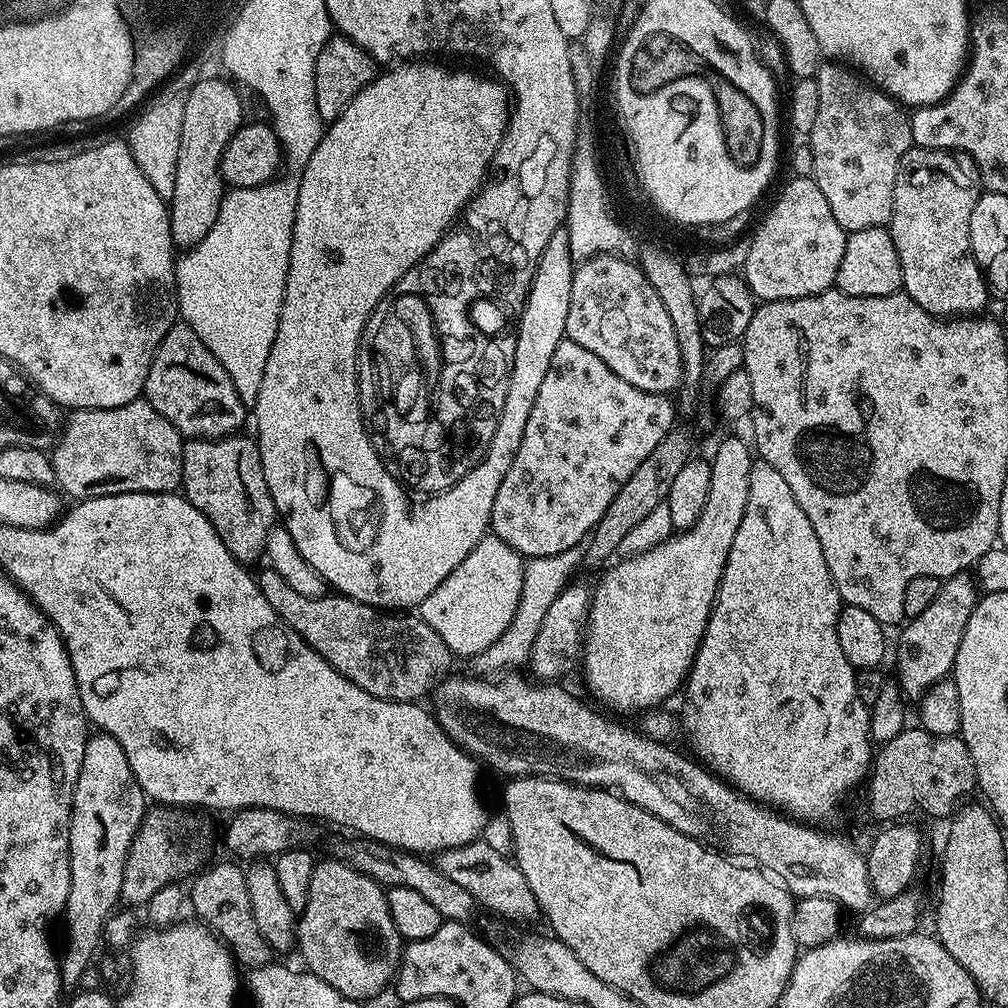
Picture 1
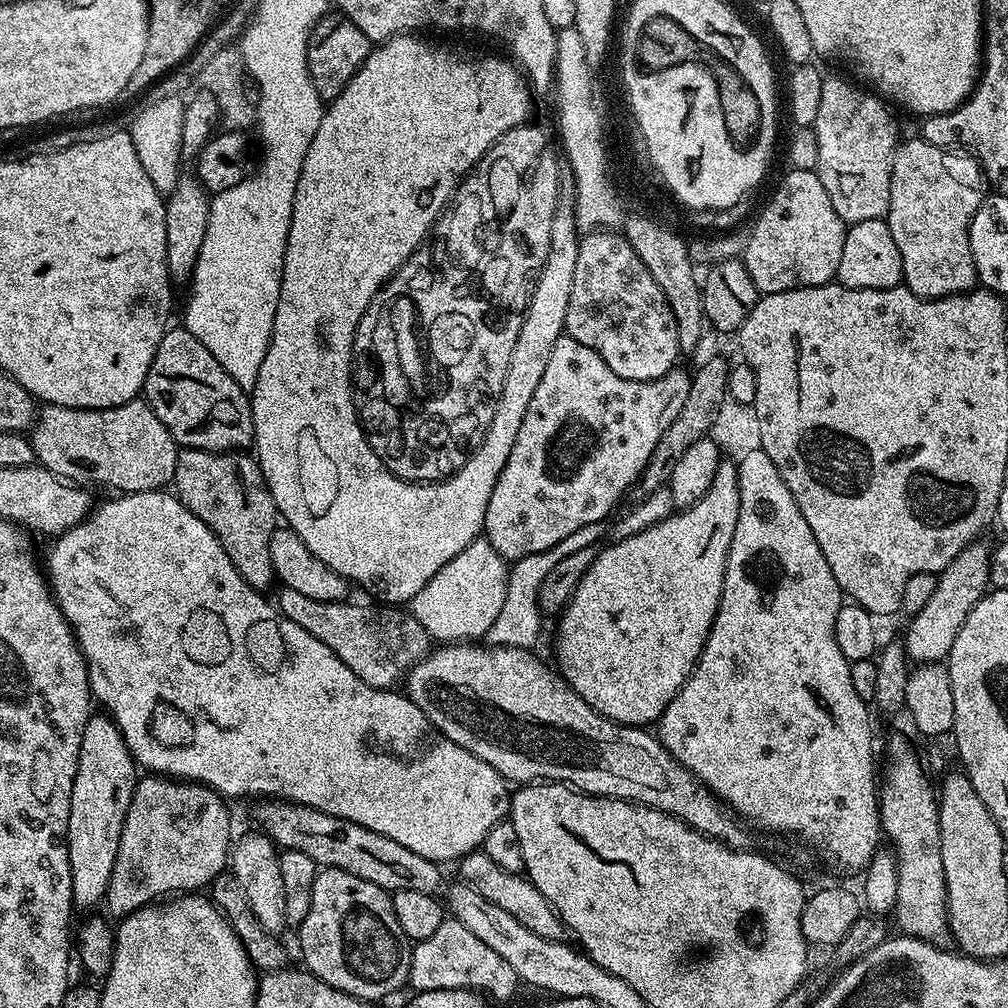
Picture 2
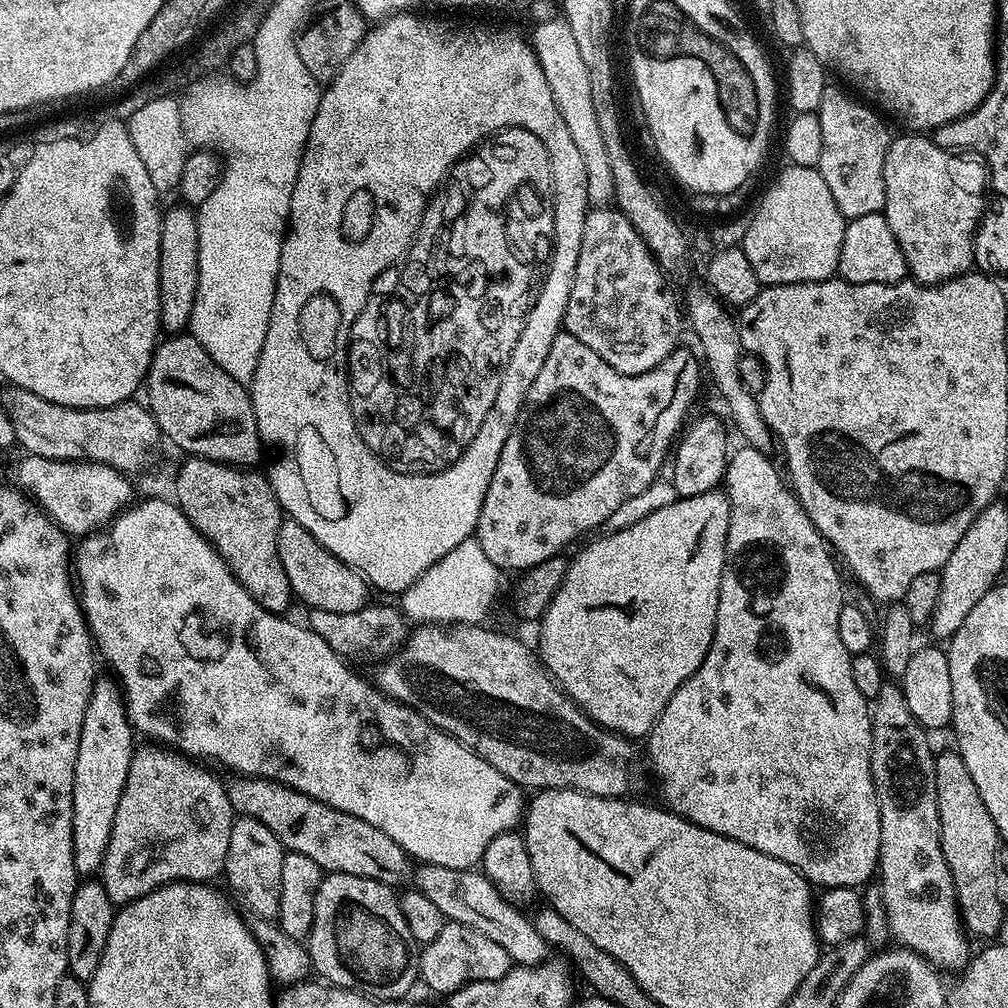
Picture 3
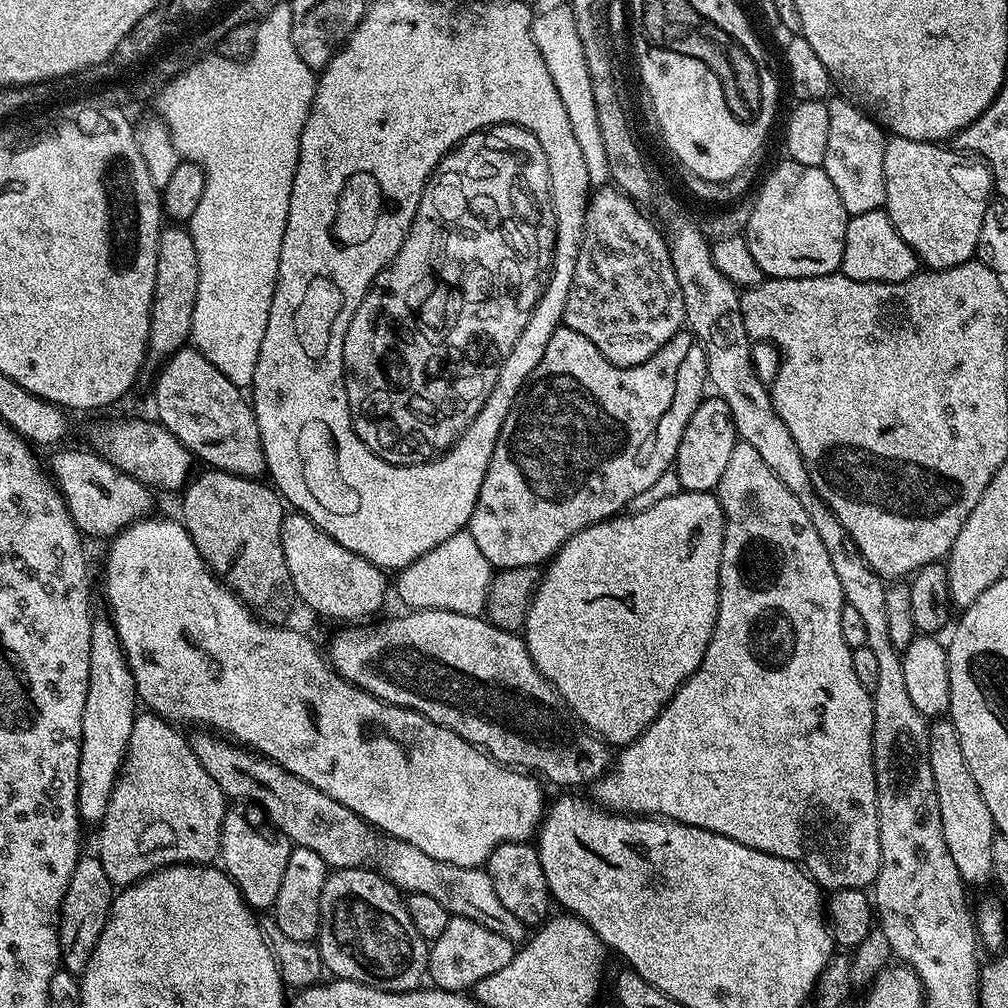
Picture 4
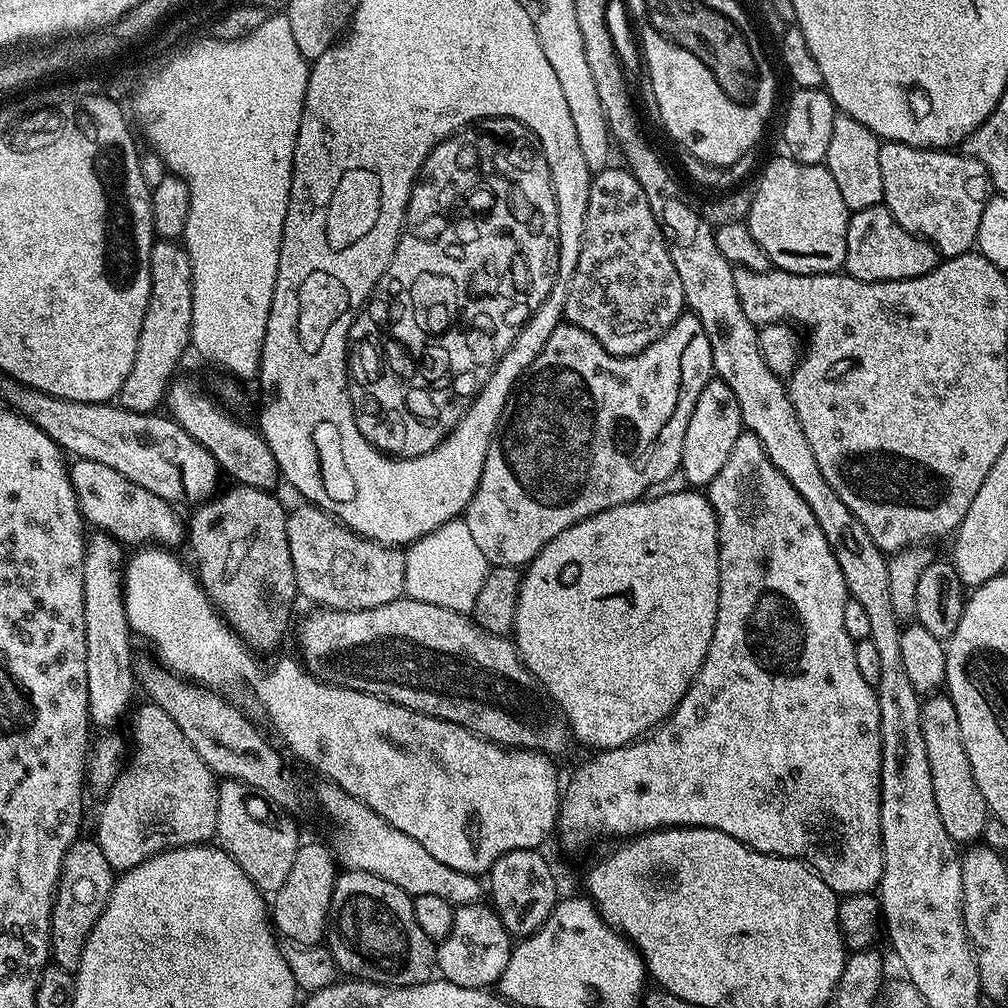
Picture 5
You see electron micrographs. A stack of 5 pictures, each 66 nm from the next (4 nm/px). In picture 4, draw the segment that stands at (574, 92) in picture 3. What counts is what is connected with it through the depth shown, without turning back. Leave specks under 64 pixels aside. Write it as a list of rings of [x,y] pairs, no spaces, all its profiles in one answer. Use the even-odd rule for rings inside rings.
[[[562,2],[557,8],[548,8],[545,12],[537,11],[533,18],[532,37],[534,46],[538,46],[538,54],[542,54],[542,62],[546,62],[546,70],[550,70],[550,82],[554,82],[558,89],[558,98],[562,98],[562,106],[566,106],[570,126],[574,129],[574,139],[582,149],[582,159],[586,162],[586,170],[590,174],[590,182],[594,186],[607,185],[610,179],[605,147],[602,146],[602,133],[599,130],[598,113],[595,110],[590,72],[587,70],[575,14],[569,5]]]

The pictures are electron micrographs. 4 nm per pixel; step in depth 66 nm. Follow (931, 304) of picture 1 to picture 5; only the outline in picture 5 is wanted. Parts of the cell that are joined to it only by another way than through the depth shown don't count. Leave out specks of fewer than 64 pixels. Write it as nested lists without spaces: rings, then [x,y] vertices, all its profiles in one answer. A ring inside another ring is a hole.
[[[891,142],[881,143],[878,150],[878,166],[882,166],[882,190],[884,191],[885,208],[890,210],[890,214],[898,222],[898,226],[902,226],[910,234],[920,237],[921,240],[927,240],[936,248],[937,253],[941,257],[947,258],[949,256],[960,256],[963,252],[973,251],[976,235],[978,234],[978,221],[982,219],[982,210],[986,206],[988,197],[990,195],[990,181],[988,178],[988,171],[986,166],[982,166],[982,162],[978,162],[973,156],[961,154],[956,150],[937,150],[934,148],[915,148],[909,144],[893,144]]]

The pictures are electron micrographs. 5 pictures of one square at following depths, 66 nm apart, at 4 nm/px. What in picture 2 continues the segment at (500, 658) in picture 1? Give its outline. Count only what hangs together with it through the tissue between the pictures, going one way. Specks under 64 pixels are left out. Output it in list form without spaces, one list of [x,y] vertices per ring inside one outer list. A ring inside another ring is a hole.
[[[592,522],[582,526],[579,530],[562,542],[556,543],[550,550],[535,552],[534,554],[520,557],[509,567],[506,601],[499,610],[498,618],[494,620],[494,626],[490,626],[484,637],[485,643],[491,647],[523,648],[531,649],[540,632],[540,620],[542,613],[539,603],[539,591],[545,582],[545,578],[556,568],[558,562],[564,561],[570,554],[576,554],[579,550],[595,547],[604,536],[605,523]]]

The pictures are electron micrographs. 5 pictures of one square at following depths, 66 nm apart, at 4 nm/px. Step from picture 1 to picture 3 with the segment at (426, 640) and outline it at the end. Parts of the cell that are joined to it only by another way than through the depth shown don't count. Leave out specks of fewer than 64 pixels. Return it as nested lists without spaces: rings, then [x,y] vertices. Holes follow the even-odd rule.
[[[369,602],[350,614],[334,614],[334,610],[311,609],[306,626],[322,638],[339,656],[356,660],[383,661],[397,648],[403,648],[410,635],[410,624],[399,607]],[[409,627],[409,628],[408,628]],[[353,656],[353,657],[352,657]]]

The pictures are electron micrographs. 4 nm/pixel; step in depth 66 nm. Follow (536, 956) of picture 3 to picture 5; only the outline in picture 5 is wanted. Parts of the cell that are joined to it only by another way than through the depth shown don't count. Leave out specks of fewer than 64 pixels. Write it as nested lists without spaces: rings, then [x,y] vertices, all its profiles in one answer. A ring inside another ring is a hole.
[[[323,783],[316,788],[316,800],[321,810],[328,815],[329,822],[340,827],[330,839],[330,848],[341,869],[369,872],[378,878],[386,878],[386,882],[394,882],[394,886],[411,897],[438,894],[438,898],[446,898],[446,902],[453,906],[475,904],[481,899],[481,881],[477,877],[454,870],[446,866],[446,862],[438,862],[438,858],[414,842],[410,834],[402,834],[402,830],[390,826],[386,818],[374,814],[374,810],[346,794],[336,784]]]

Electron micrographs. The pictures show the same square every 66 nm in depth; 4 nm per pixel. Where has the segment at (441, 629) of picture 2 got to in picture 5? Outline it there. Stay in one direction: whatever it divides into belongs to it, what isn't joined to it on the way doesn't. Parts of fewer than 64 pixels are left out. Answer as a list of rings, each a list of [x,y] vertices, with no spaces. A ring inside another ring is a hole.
[[[462,518],[446,522],[438,530],[407,545],[404,565],[404,596],[407,599],[430,602],[430,606],[442,606],[446,610],[465,614],[471,613],[490,571],[486,554],[478,550],[474,537],[470,534],[470,526]]]

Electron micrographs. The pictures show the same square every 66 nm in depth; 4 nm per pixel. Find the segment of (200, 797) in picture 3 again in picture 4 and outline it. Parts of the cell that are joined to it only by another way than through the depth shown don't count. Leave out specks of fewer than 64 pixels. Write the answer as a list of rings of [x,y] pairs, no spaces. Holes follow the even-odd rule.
[[[147,710],[136,715],[110,805],[98,828],[100,836],[96,854],[115,887],[136,884],[152,872],[172,864],[213,863],[220,853],[222,822],[228,809],[228,798],[194,755],[191,741],[179,732],[165,717]]]

